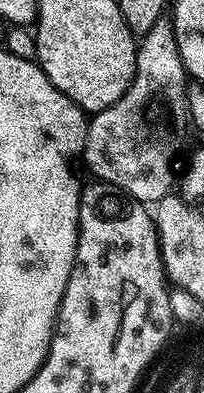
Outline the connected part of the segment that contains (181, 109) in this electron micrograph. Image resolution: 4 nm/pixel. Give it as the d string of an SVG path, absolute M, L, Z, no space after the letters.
M162 18L155 22L155 26L151 26L151 30L147 30L145 36L140 37L137 45L137 69L123 98L90 119L83 161L97 175L94 177L98 181L146 206L156 205L158 200L174 191L173 155L177 152L177 143L181 140L185 124L187 128L187 73L179 58L173 25L168 19Z

